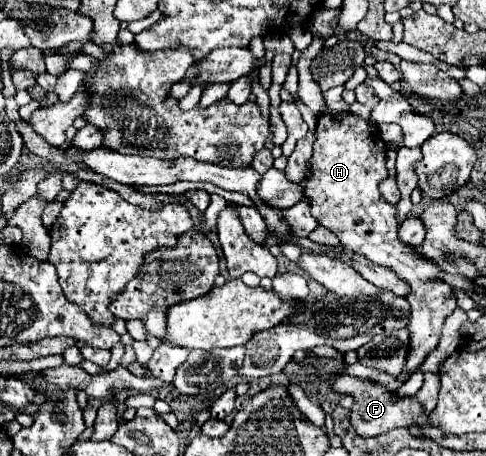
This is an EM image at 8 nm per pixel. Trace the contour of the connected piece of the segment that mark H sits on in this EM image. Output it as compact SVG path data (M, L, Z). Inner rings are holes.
M325 109L317 117L315 137L313 157L309 159L309 177L305 177L305 183L299 183L305 199L311 201L311 215L319 225L331 229L347 251L361 253L369 261L395 271L413 289L407 297L411 305L411 319L407 325L411 333L411 351L401 373L411 375L421 367L427 353L437 347L443 321L457 307L451 297L451 287L441 281L431 281L429 277L435 277L441 269L425 257L413 253L413 247L403 245L397 237L399 225L395 219L395 207L389 205L377 189L377 185L389 177L385 167L387 145L381 139L379 127L349 111Z

